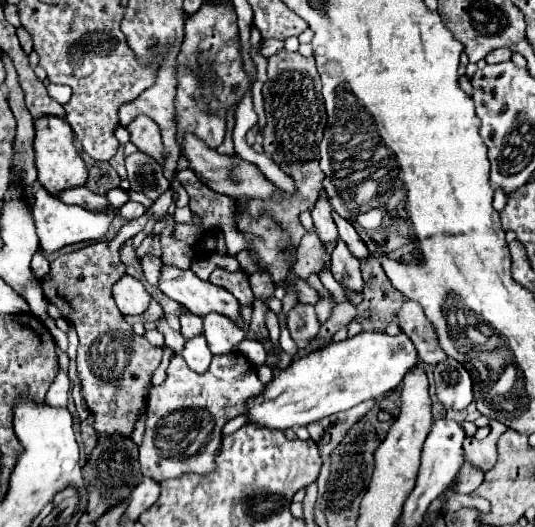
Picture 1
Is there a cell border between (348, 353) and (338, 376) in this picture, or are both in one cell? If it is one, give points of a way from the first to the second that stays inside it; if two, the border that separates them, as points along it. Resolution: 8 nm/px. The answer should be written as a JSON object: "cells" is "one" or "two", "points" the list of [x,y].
{"cells":"one","points":[[338,362]]}

